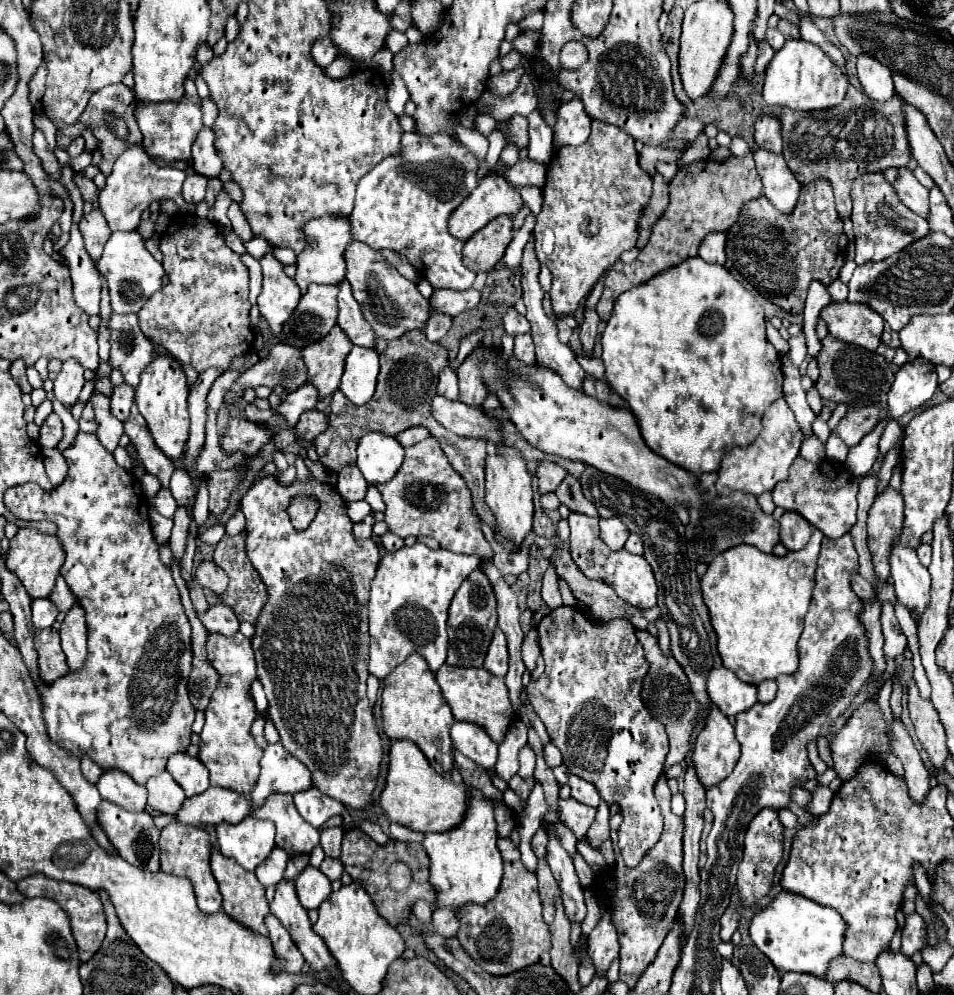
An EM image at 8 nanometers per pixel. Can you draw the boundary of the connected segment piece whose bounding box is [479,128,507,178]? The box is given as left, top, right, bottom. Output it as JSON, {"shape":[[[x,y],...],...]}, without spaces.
{"shape":[[[495,128],[487,138],[489,138],[489,152],[487,152],[487,160],[479,168],[479,178],[483,178],[491,170],[491,166],[497,164],[503,148],[507,146],[507,140],[505,140],[505,134],[501,128]]]}

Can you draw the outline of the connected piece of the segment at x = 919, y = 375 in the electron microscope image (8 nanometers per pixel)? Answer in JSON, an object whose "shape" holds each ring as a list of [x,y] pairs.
{"shape":[[[915,358],[905,362],[903,368],[895,374],[895,382],[889,392],[889,418],[901,418],[905,412],[911,412],[931,400],[937,390],[937,372],[931,362],[925,358]]]}

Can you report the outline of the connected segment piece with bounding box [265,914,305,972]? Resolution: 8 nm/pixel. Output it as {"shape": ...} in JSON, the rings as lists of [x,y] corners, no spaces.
{"shape":[[[269,914],[265,918],[273,948],[279,956],[279,964],[275,964],[275,970],[285,970],[285,972],[301,972],[305,968],[305,958],[299,954],[299,948],[295,946],[295,942],[291,940],[289,932],[285,930],[285,926],[279,922],[279,918],[275,918],[273,914]]]}

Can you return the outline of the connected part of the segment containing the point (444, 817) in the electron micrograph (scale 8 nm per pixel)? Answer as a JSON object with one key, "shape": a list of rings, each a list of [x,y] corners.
{"shape":[[[405,738],[391,744],[389,772],[379,804],[389,822],[403,824],[417,832],[443,832],[461,822],[467,808],[467,790],[465,786],[457,786],[451,780],[445,780],[441,774],[435,774],[435,770],[431,770],[431,764],[427,762],[427,756],[421,754],[419,748],[415,748],[415,742],[409,742]]]}

